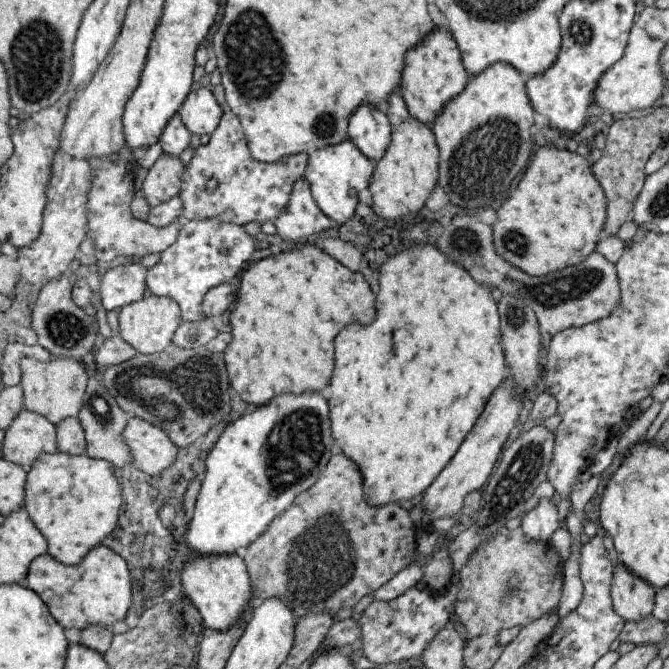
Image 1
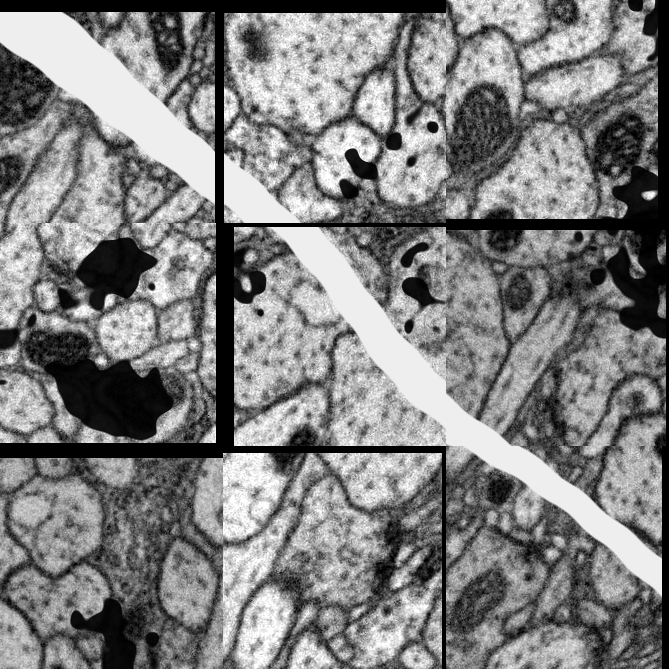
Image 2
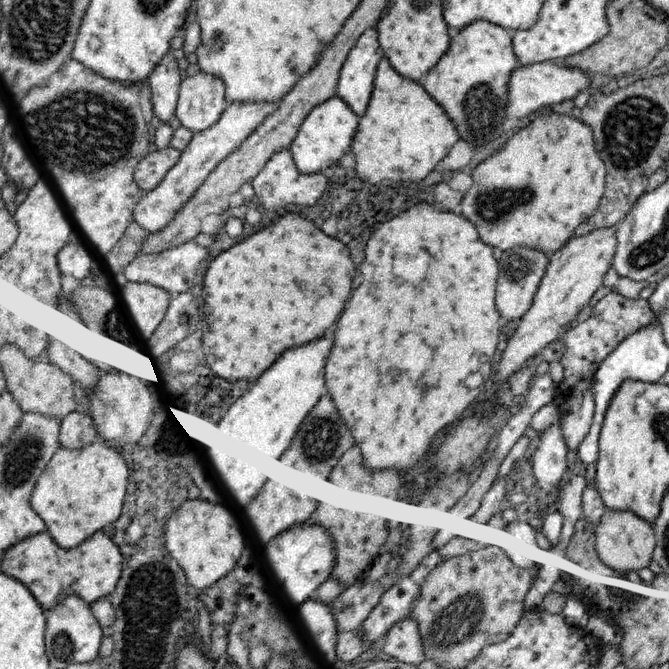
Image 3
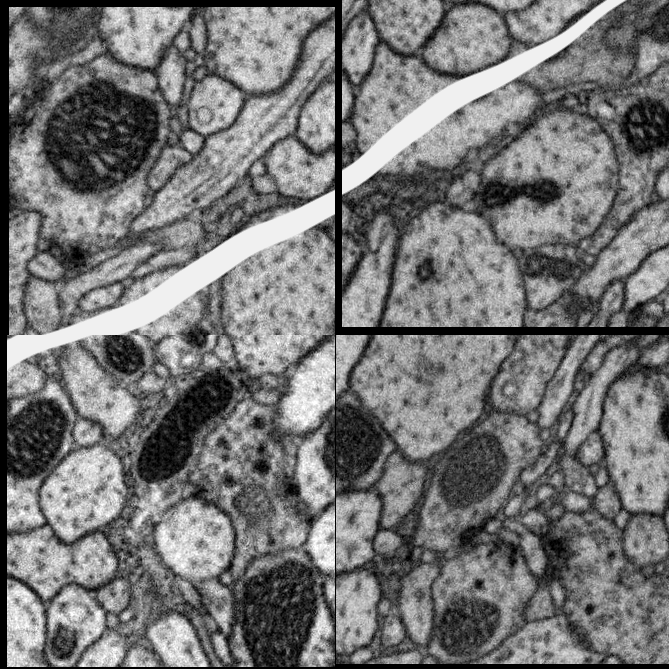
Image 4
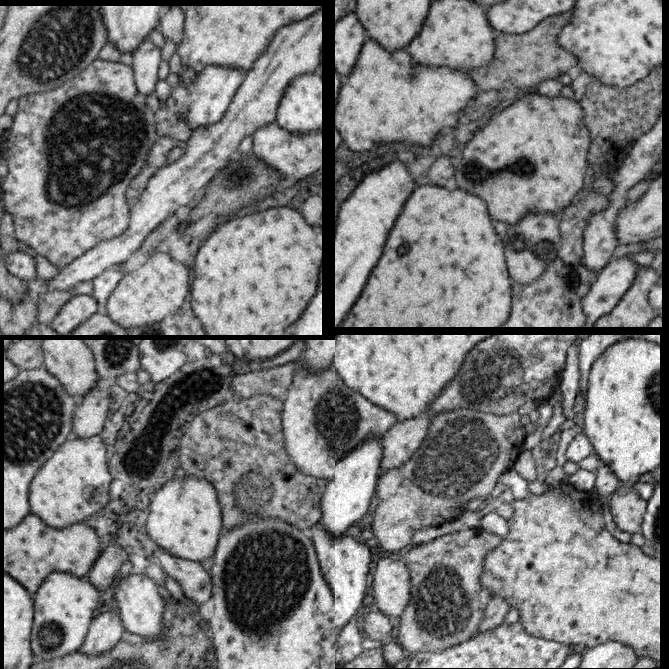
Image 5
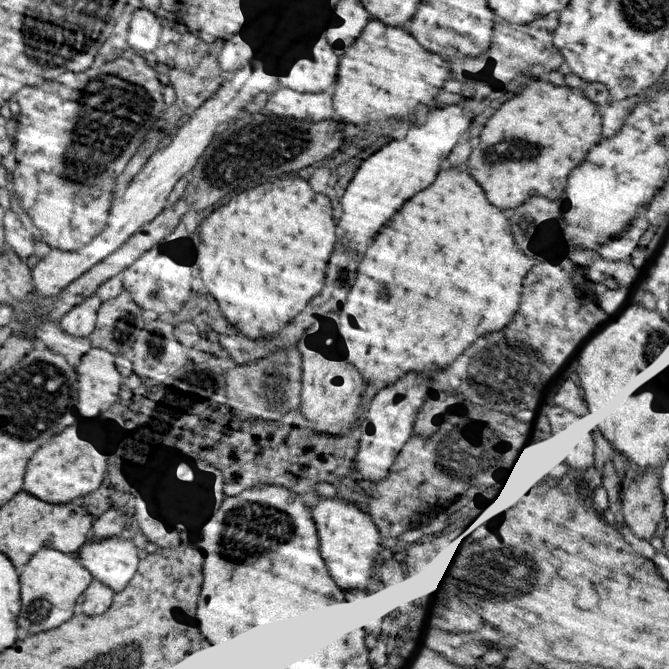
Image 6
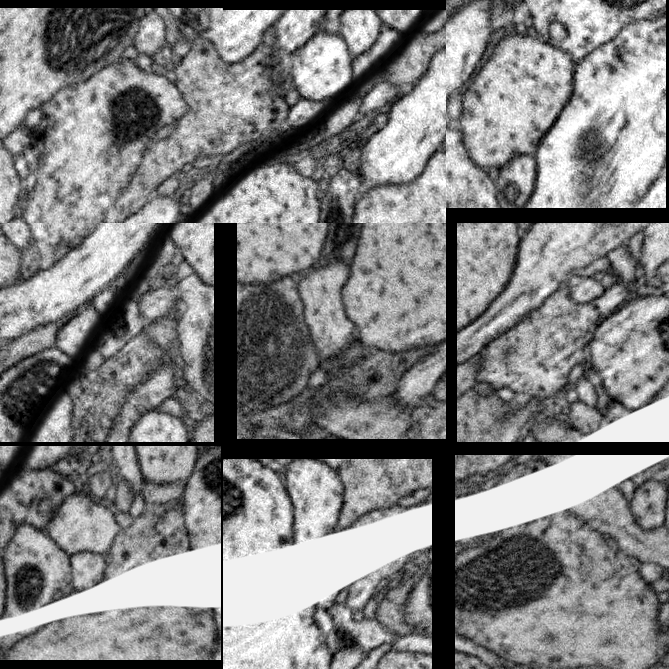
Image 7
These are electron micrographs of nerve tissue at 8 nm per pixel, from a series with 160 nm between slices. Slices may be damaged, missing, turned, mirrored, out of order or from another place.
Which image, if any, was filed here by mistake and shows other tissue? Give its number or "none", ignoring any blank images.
none

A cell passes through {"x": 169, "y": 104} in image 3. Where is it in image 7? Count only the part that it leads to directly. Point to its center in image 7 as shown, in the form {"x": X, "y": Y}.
{"x": 151, "y": 35}

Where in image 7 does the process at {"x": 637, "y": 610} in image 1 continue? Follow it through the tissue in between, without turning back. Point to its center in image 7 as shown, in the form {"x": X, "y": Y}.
{"x": 648, "y": 506}

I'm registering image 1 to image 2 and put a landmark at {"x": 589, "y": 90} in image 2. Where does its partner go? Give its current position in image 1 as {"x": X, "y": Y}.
{"x": 595, "y": 101}

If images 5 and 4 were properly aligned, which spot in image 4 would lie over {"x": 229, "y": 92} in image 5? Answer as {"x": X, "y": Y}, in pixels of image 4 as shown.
{"x": 247, "y": 86}

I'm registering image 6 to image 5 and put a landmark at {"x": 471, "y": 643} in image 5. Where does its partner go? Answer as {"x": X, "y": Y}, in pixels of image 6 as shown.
{"x": 478, "y": 650}

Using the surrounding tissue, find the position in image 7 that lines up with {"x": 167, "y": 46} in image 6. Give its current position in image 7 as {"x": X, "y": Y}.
{"x": 179, "y": 63}

